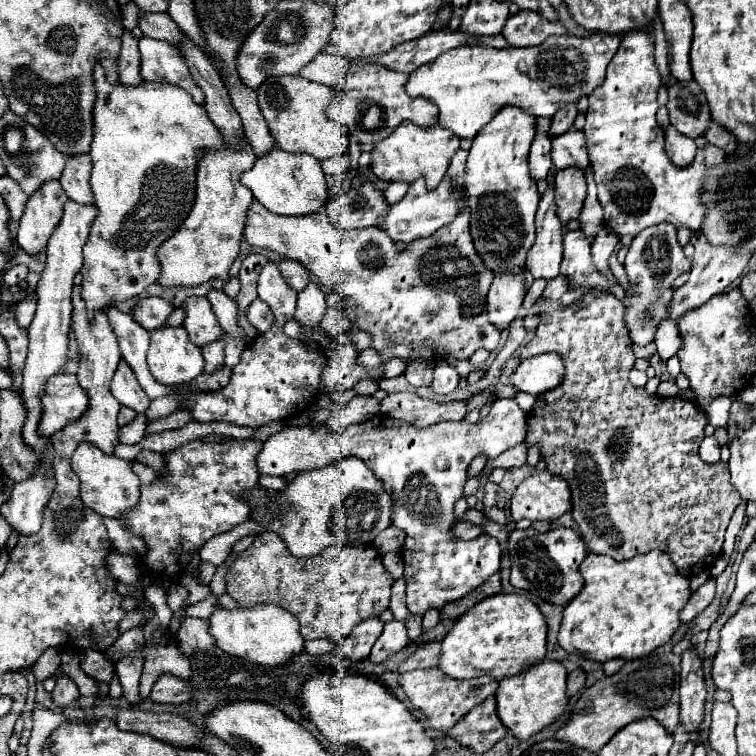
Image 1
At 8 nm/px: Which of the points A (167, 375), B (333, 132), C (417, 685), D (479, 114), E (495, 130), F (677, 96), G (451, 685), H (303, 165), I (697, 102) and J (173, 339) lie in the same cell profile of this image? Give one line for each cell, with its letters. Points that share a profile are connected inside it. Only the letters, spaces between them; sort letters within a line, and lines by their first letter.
A J
B
C G
D
E
F I
H

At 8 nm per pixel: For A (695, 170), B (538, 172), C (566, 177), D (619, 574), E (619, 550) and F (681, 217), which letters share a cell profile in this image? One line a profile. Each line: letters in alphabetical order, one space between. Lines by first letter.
A F
B
C
D
E

